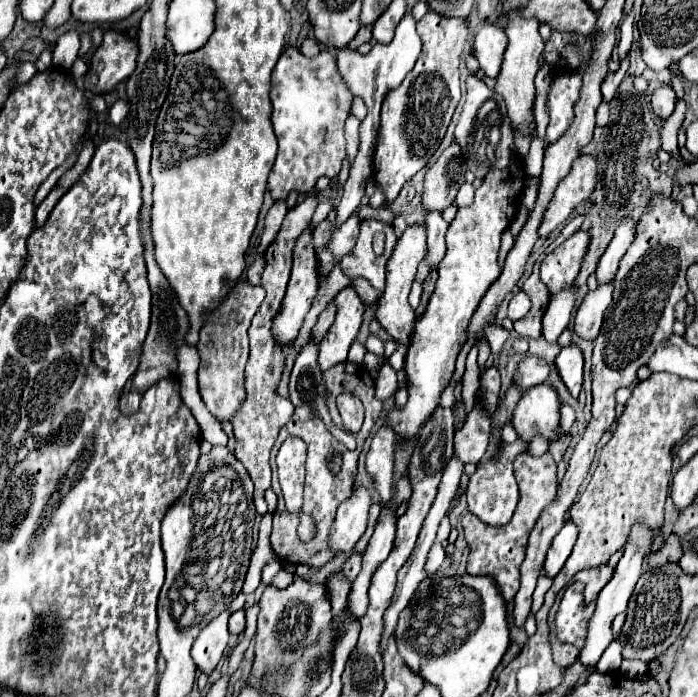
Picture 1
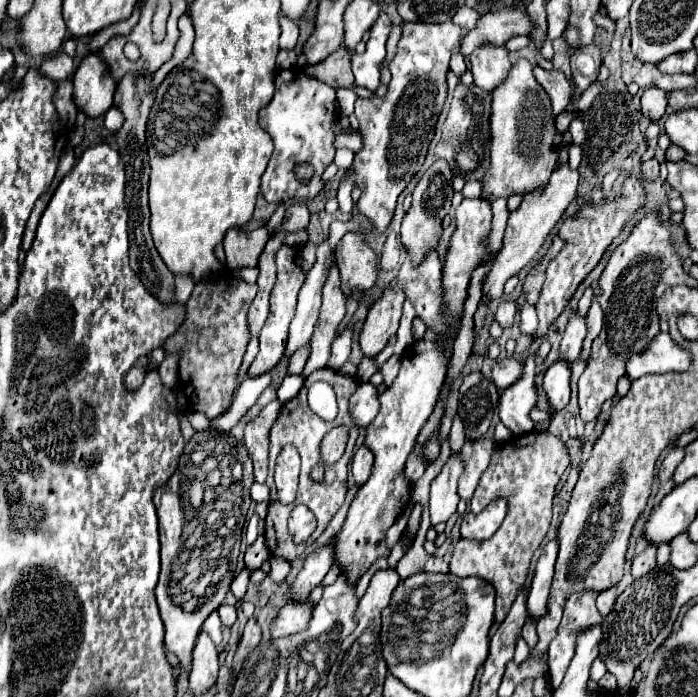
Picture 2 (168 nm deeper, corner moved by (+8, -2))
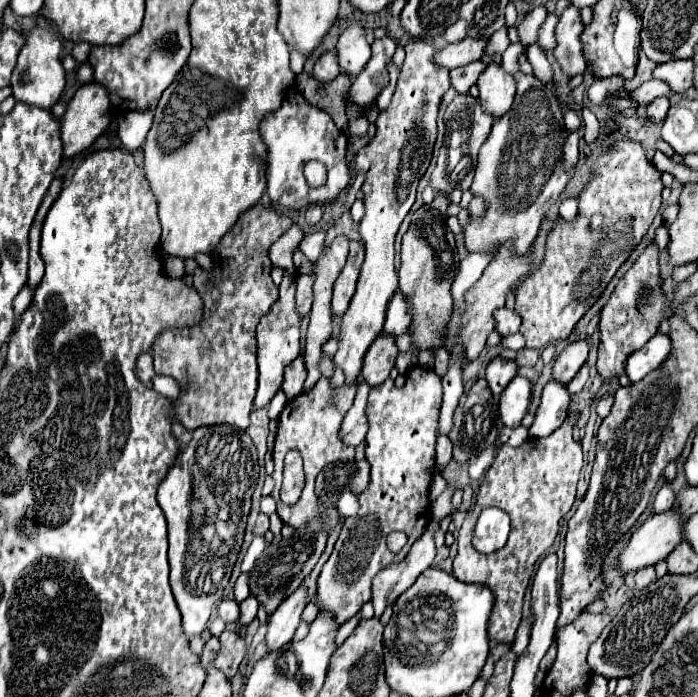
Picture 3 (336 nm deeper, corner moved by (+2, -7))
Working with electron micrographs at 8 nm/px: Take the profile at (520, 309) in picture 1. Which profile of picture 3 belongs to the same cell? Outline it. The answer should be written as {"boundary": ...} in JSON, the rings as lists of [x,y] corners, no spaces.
{"boundary":[[[501,307],[493,313],[493,319],[495,319],[495,331],[505,337],[505,335],[511,335],[511,333],[517,333],[519,327],[521,327],[521,317],[507,309],[507,307]]]}

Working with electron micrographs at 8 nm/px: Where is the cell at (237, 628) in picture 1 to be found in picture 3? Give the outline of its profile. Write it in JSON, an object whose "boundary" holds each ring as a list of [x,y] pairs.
{"boundary":[[[223,599],[223,601],[219,603],[217,611],[219,611],[219,617],[221,617],[225,623],[233,623],[233,621],[237,621],[237,617],[239,617],[239,605],[237,605],[237,601],[233,601],[233,599]]]}

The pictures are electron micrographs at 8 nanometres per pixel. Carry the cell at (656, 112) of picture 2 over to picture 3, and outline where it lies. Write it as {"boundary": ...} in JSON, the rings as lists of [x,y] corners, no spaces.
{"boundary":[[[657,97],[655,101],[651,101],[647,105],[647,119],[651,123],[661,123],[665,119],[667,111],[669,111],[669,99],[667,97]]]}

